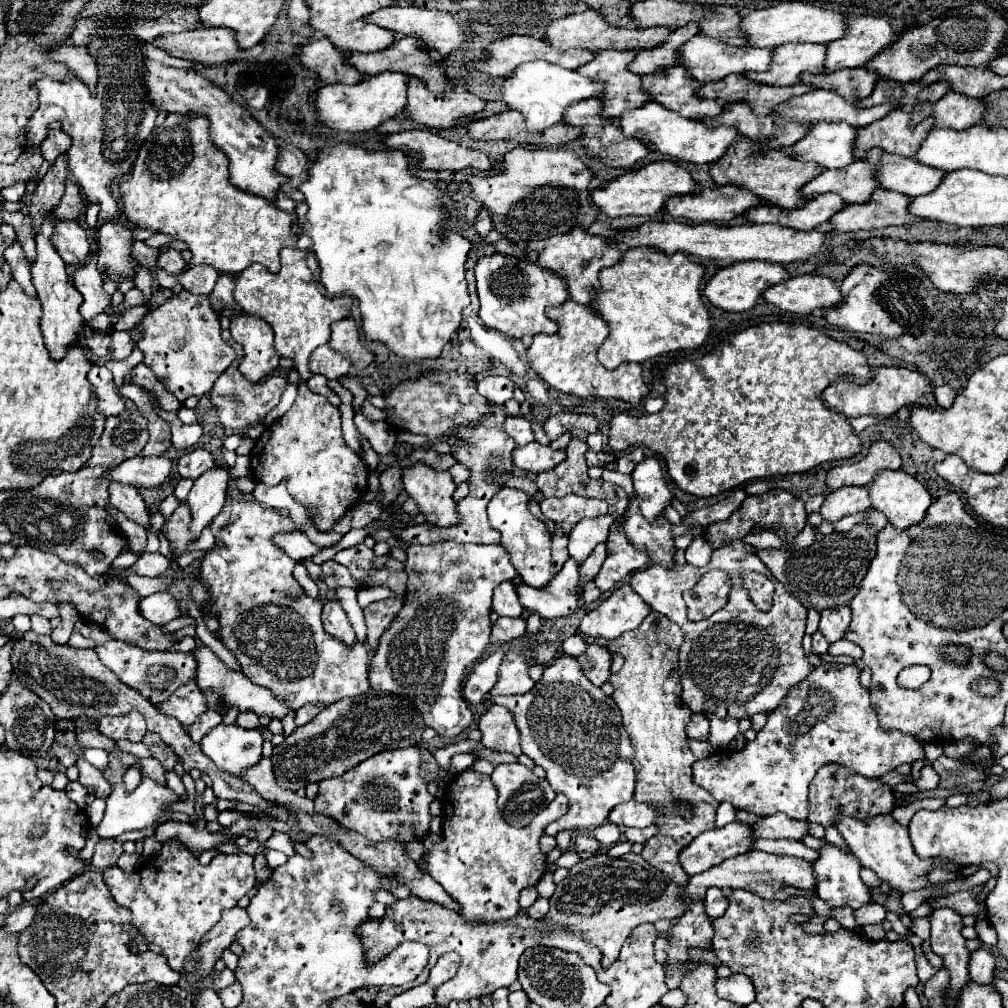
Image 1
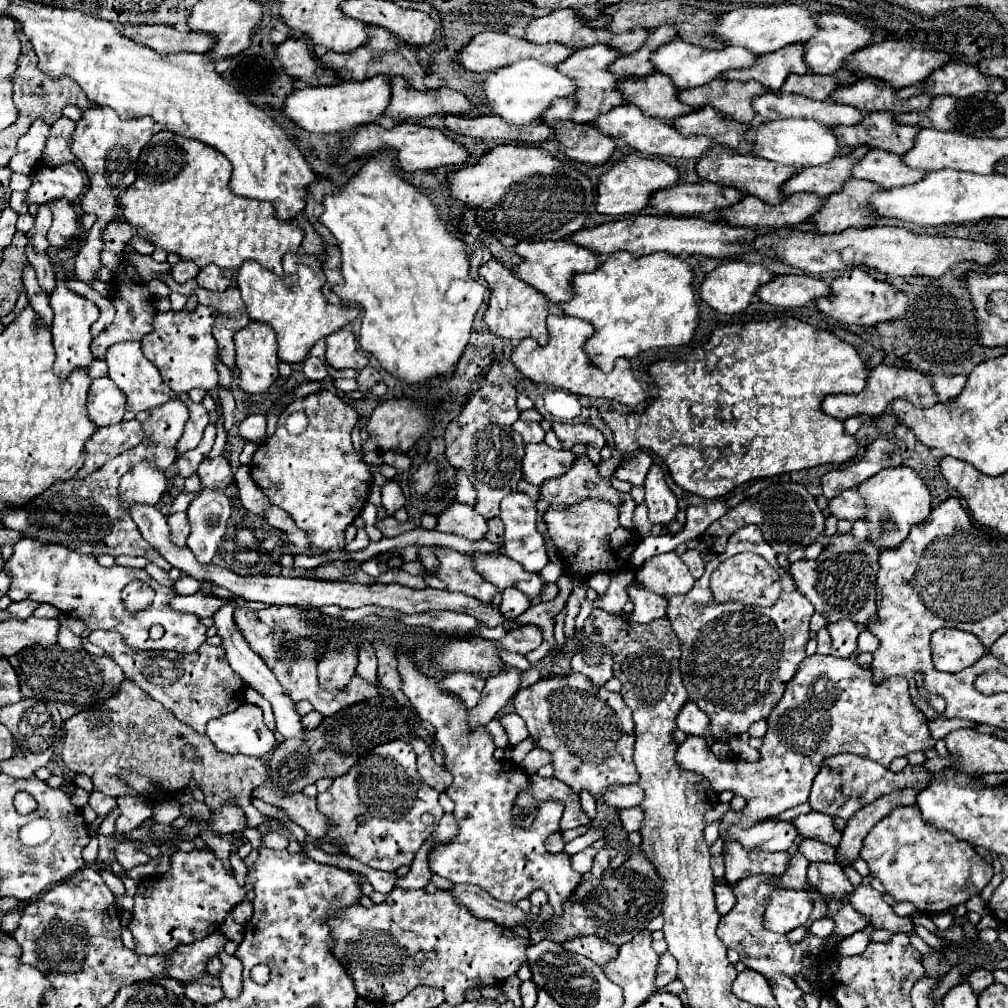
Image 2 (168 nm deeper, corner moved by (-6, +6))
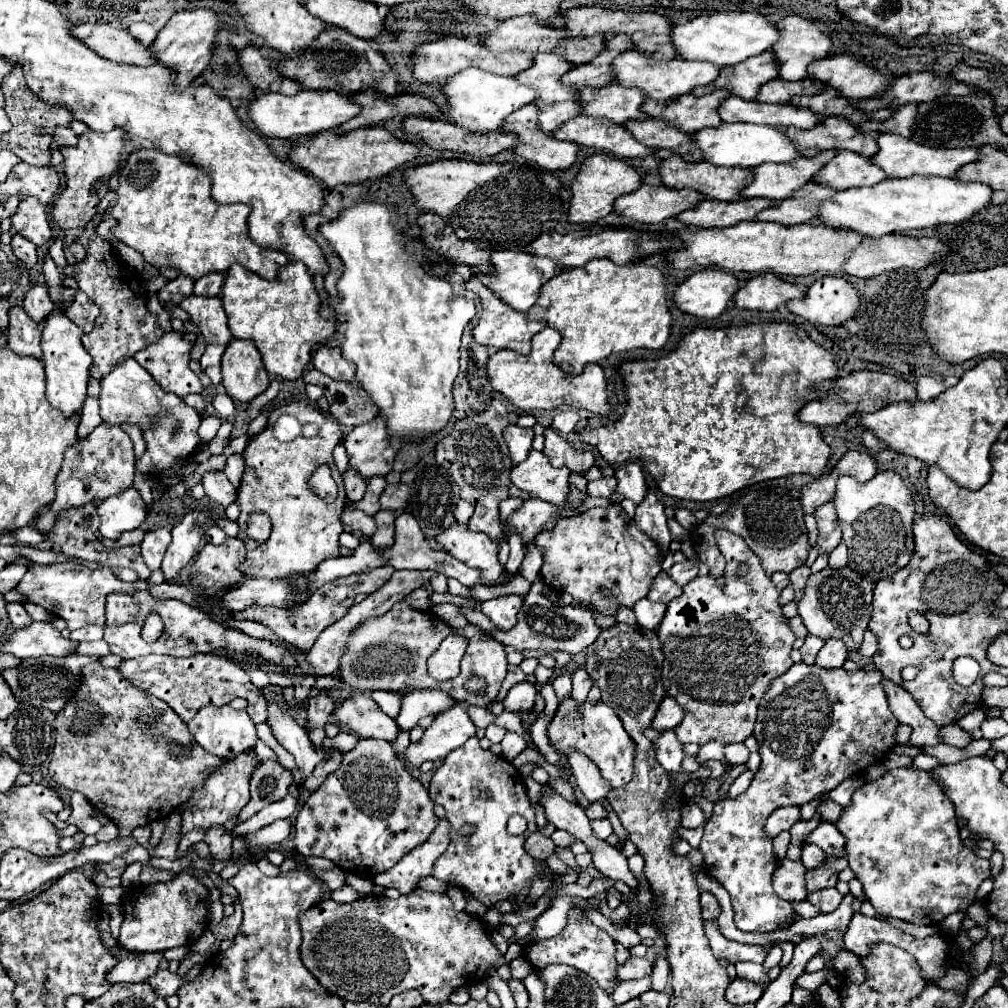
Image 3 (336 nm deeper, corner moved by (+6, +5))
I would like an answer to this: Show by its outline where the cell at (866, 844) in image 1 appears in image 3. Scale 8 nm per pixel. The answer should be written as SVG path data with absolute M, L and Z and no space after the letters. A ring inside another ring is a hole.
M893 769L881 779L861 785L835 825L847 839L847 861L863 883L867 899L879 913L889 917L917 925L939 925L949 913L965 911L975 901L981 881L991 877L989 861L979 859L971 849L961 845L955 809L951 809L951 801L943 797L943 791L931 781L927 771Z

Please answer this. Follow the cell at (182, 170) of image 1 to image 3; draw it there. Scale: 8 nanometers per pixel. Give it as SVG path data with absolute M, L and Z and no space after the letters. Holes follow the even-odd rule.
M141 147L133 151L121 169L119 187L117 187L117 205L111 209L111 215L117 219L117 225L111 229L113 235L125 245L137 249L143 259L159 269L161 275L171 279L177 273L187 273L193 279L207 275L211 271L225 273L233 263L255 271L263 279L275 279L279 265L287 263L287 255L279 249L265 249L249 237L247 217L251 205L231 203L221 205L211 199L211 175L205 169L199 169L187 163L179 155L167 155L157 147Z

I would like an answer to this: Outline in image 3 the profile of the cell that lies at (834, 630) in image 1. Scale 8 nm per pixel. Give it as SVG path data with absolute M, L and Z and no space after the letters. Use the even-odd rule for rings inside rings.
M827 639L825 645L821 647L821 651L817 653L817 665L825 667L825 669L835 669L841 667L847 659L847 647L841 639Z

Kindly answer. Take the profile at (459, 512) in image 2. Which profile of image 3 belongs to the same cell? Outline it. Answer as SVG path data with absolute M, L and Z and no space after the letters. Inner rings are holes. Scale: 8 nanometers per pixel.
M455 521L447 529L443 529L435 537L435 541L455 559L481 569L483 585L497 585L495 577L505 571L505 567L497 561L497 543L491 541L485 533L471 531L465 523Z

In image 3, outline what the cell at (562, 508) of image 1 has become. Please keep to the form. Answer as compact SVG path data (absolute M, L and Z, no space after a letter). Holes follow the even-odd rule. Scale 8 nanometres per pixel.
M595 507L585 513L579 513L575 517L565 517L555 523L553 529L541 531L535 537L535 543L543 551L543 567L541 567L541 577L543 581L557 593L569 593L575 597L575 601L587 601L597 607L599 613L603 615L613 615L617 609L617 603L625 607L633 607L635 601L647 597L651 583L655 581L657 573L661 571L661 561L659 561L659 551L653 539L649 539L645 533L641 533L635 525L635 521L619 507ZM609 591L615 601L609 601L601 597L599 593Z

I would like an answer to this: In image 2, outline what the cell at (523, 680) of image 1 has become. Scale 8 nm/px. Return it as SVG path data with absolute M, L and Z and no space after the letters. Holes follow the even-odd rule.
M505 666L501 674L487 678L479 704L469 710L467 720L471 722L471 728L487 726L489 720L495 718L497 712L501 712L509 704L511 696L515 696L515 692L519 690L519 676L521 672L517 668Z

